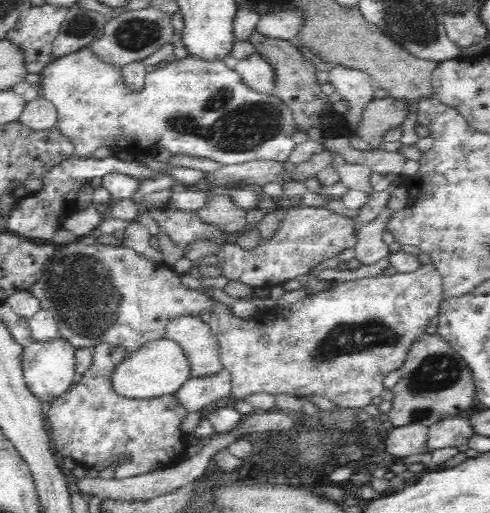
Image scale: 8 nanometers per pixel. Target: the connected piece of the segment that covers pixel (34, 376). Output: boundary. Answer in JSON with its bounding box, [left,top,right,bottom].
[23,337,78,403]

